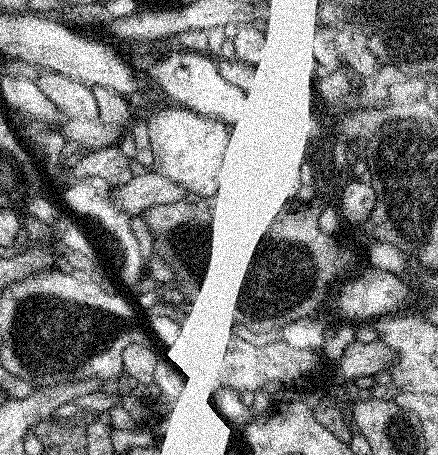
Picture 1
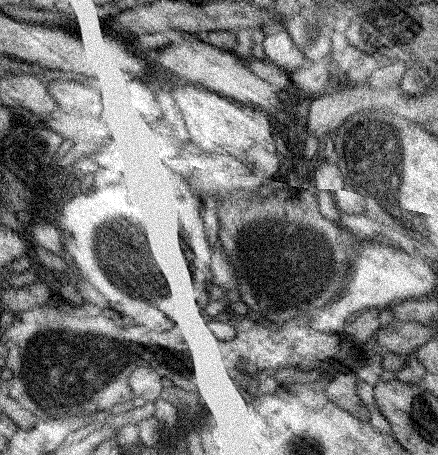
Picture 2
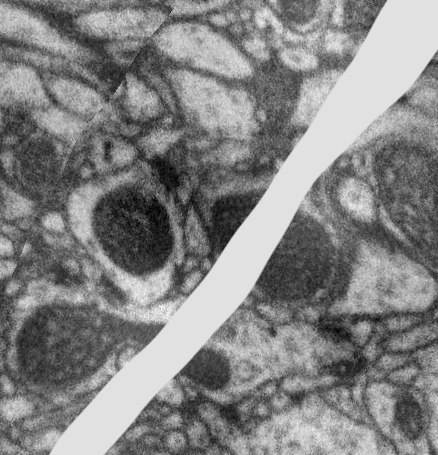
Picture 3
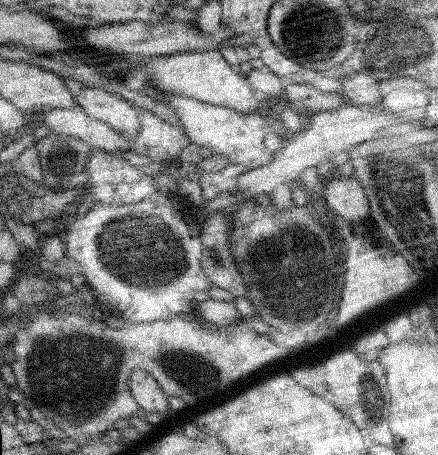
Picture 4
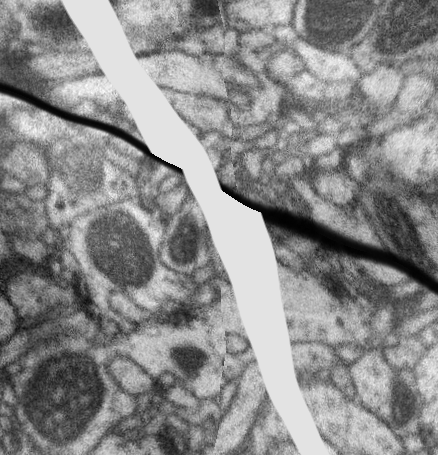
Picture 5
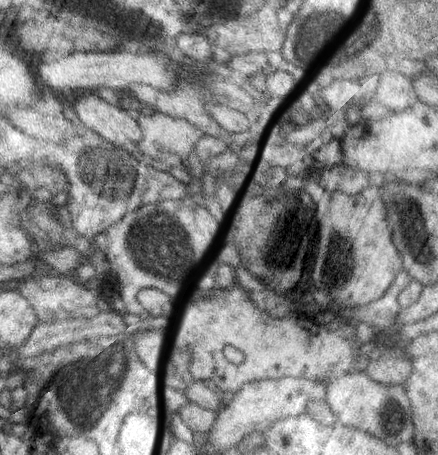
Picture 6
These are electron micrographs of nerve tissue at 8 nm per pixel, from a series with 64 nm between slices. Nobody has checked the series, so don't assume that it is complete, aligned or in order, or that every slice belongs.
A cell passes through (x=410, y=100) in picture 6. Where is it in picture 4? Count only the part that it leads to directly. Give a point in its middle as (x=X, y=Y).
(x=412, y=104)

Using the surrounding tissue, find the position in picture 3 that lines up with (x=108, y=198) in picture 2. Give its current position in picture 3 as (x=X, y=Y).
(x=109, y=176)

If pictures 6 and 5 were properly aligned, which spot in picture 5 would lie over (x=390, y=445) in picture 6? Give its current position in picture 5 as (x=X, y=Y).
(x=400, y=436)

